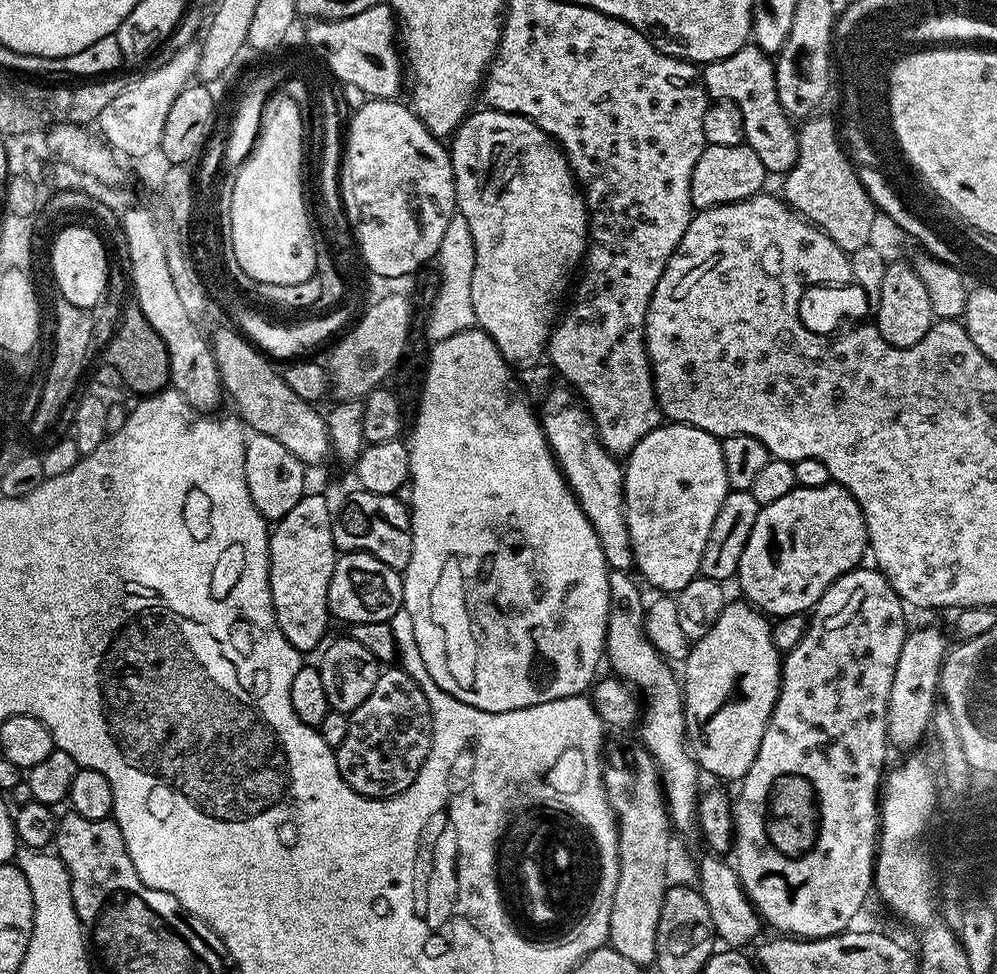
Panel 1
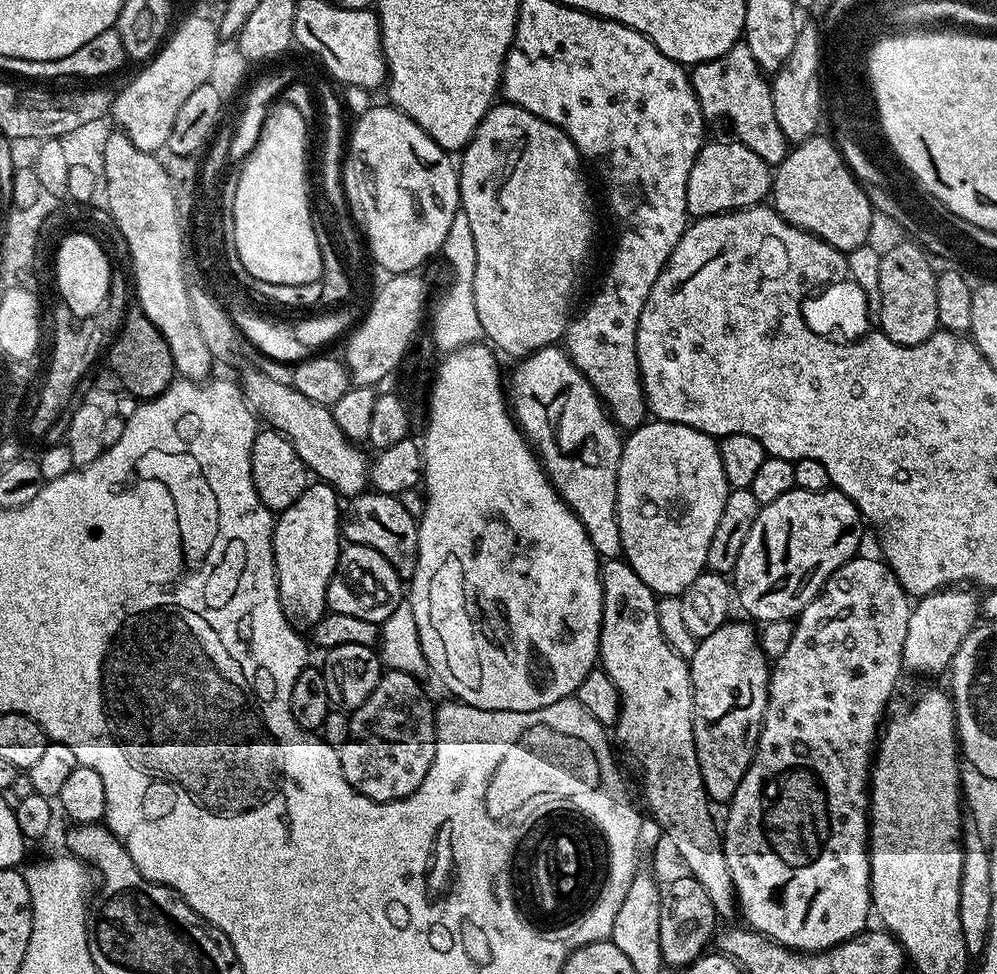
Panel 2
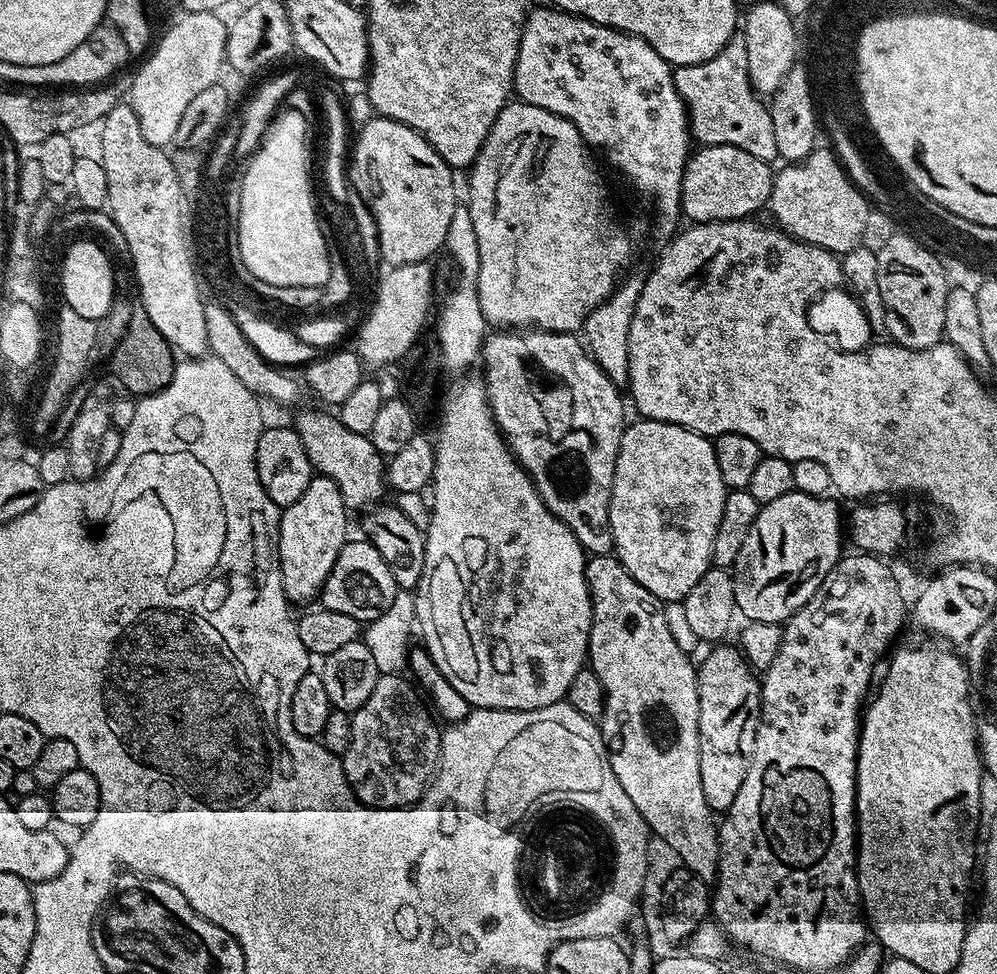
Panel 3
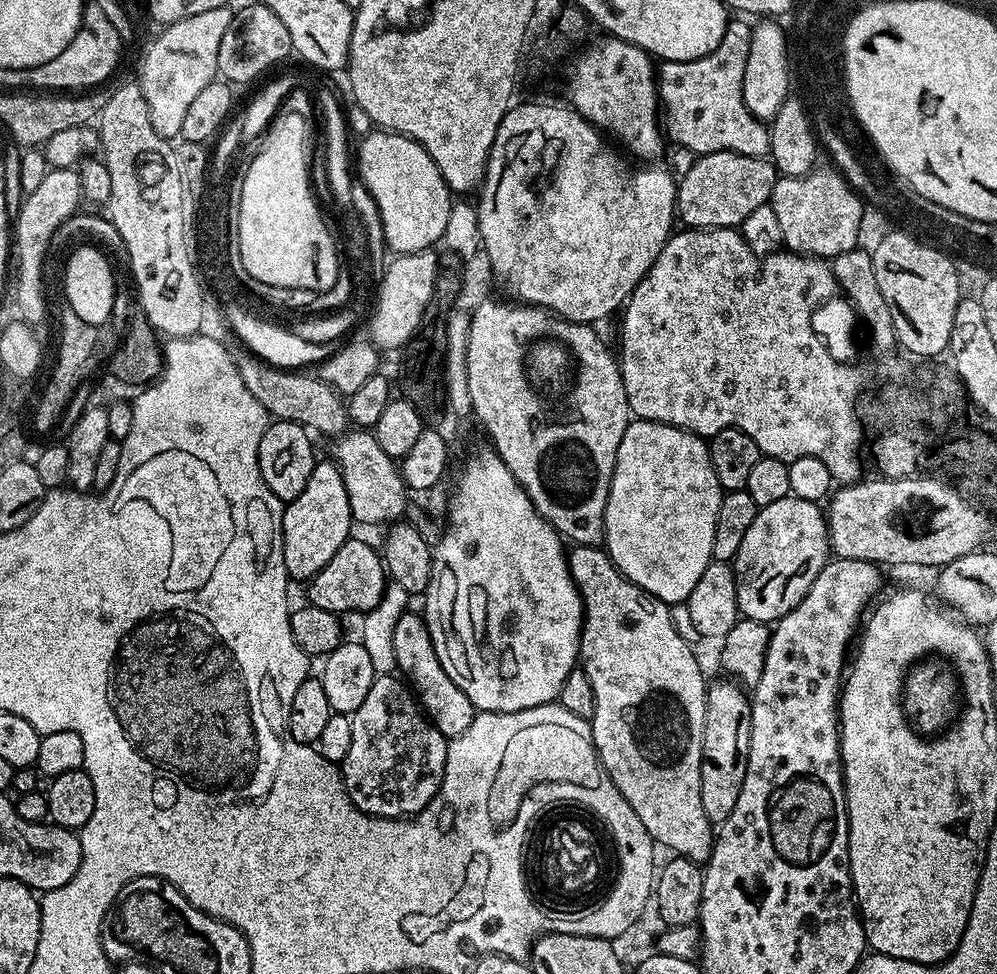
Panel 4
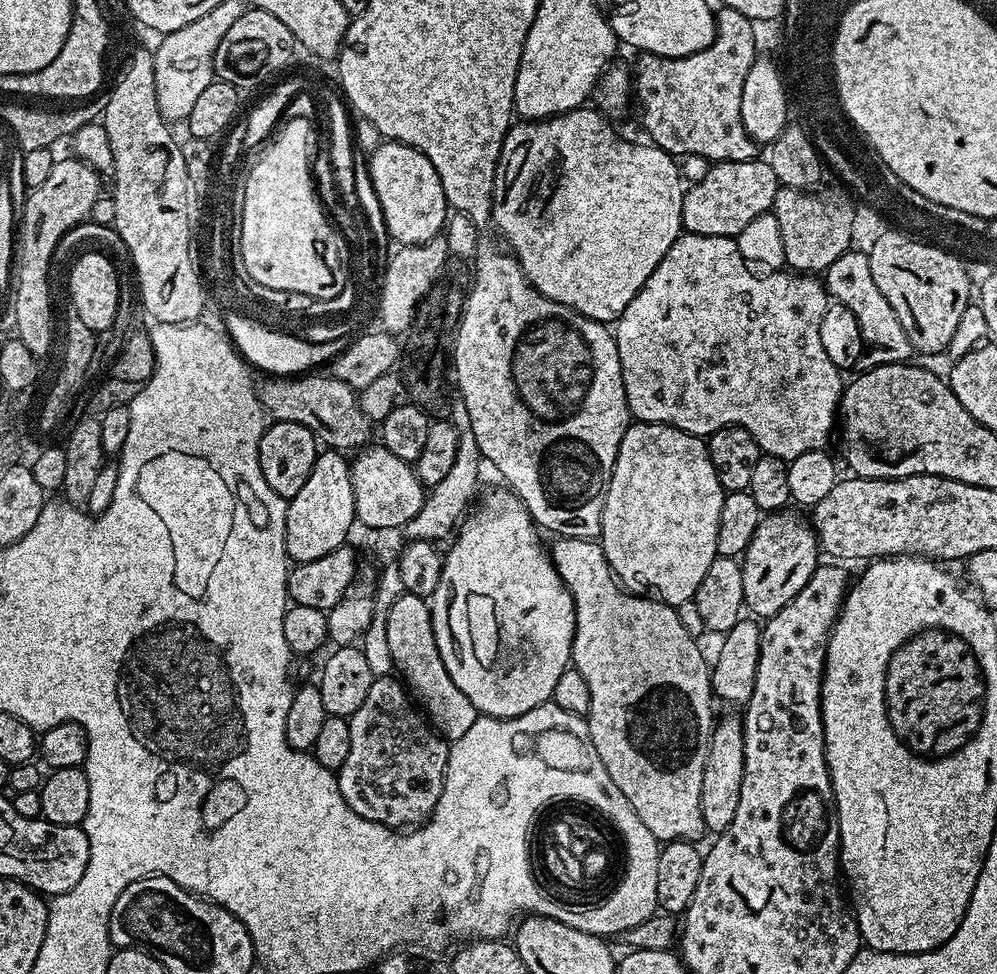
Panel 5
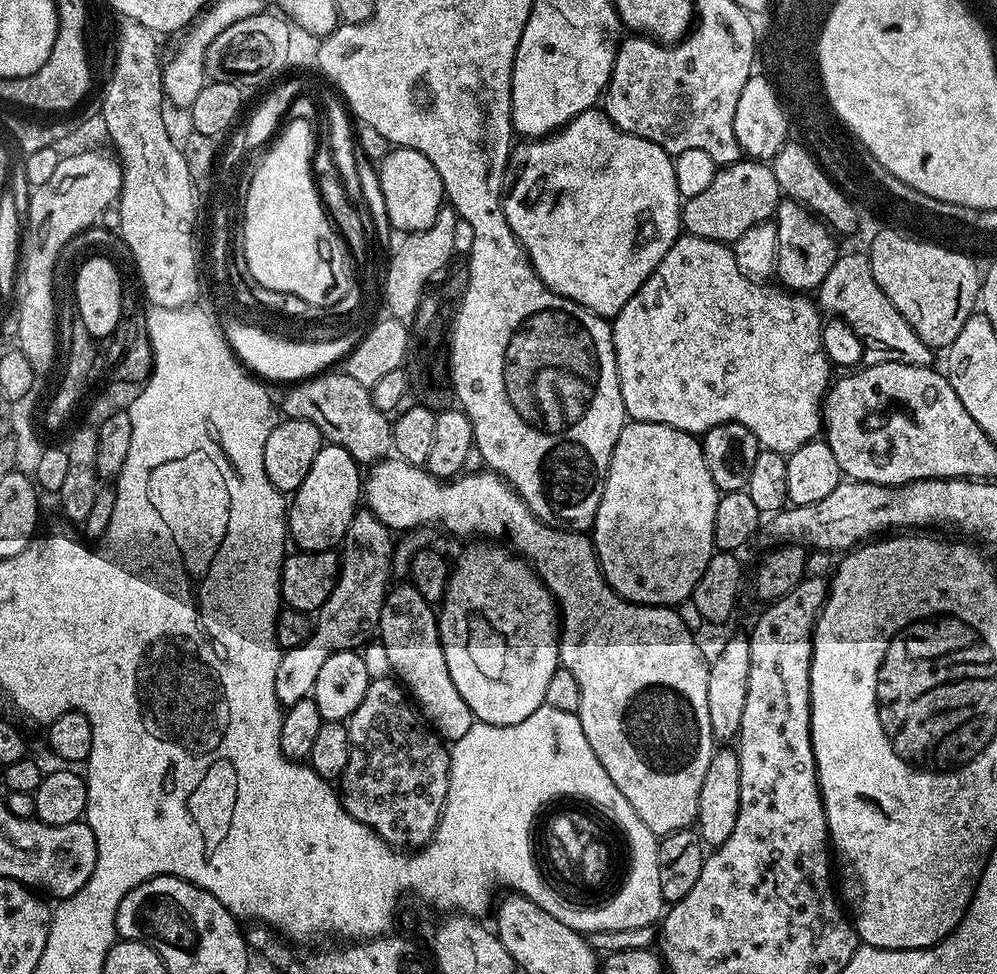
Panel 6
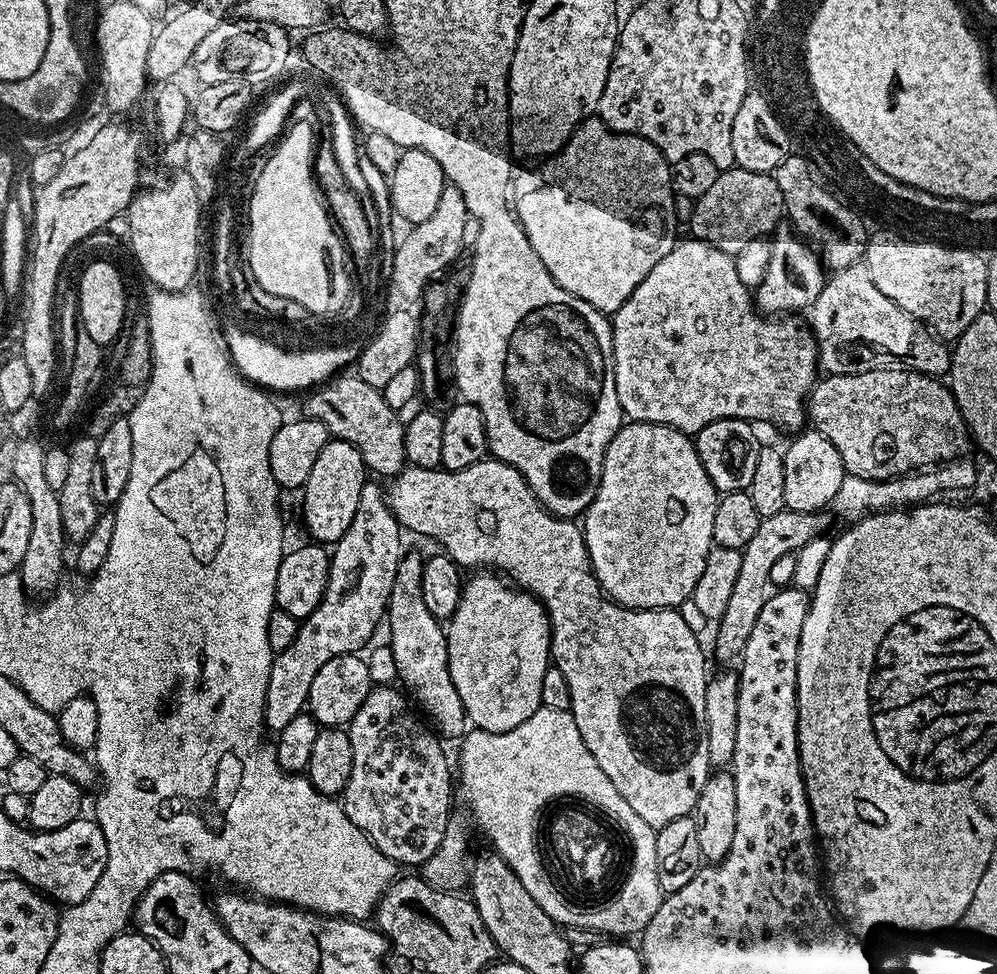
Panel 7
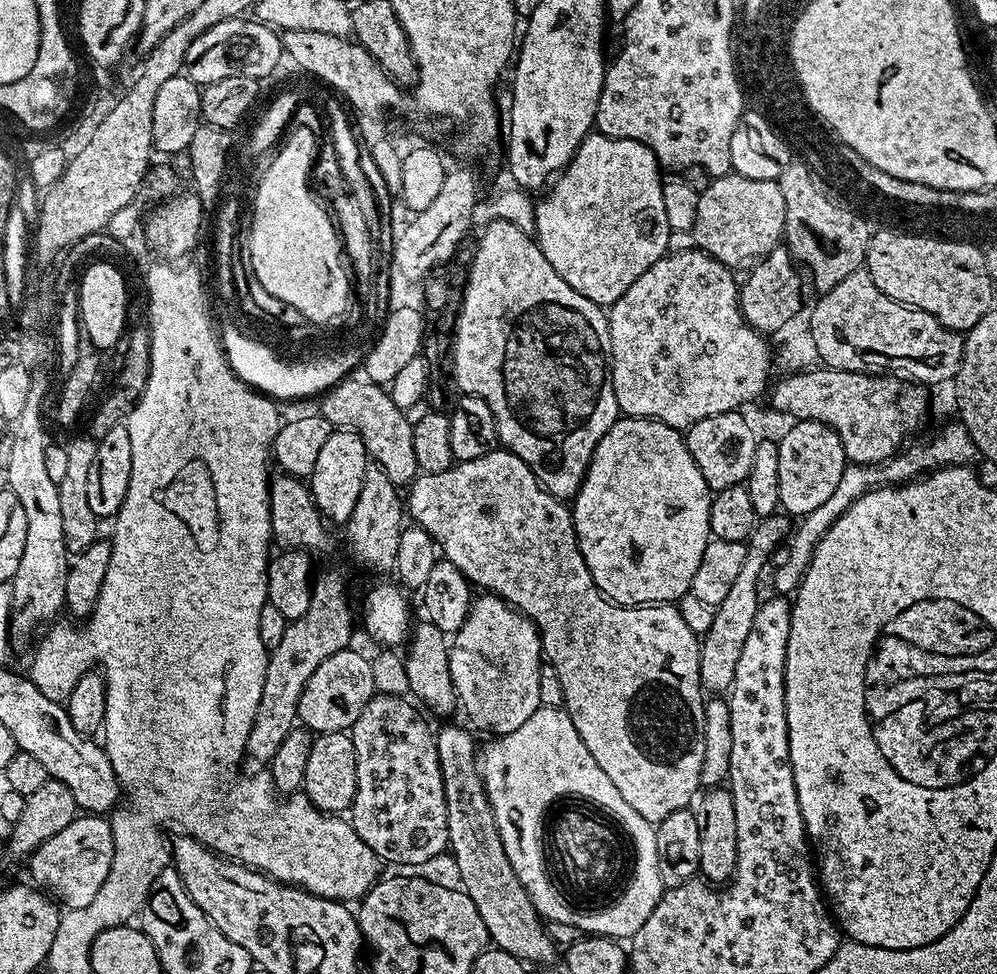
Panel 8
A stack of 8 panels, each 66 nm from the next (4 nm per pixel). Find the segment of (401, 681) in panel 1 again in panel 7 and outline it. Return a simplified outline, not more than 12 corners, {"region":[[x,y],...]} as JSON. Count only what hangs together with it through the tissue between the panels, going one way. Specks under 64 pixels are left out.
{"region":[[396,686],[346,725],[346,818],[397,866],[450,830],[441,737]]}

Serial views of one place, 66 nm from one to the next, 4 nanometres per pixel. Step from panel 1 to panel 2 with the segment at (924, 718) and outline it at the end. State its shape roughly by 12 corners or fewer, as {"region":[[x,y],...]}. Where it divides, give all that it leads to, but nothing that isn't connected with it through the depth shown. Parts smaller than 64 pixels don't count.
{"region":[[968,586],[919,597],[904,672],[949,671],[980,616]]}

